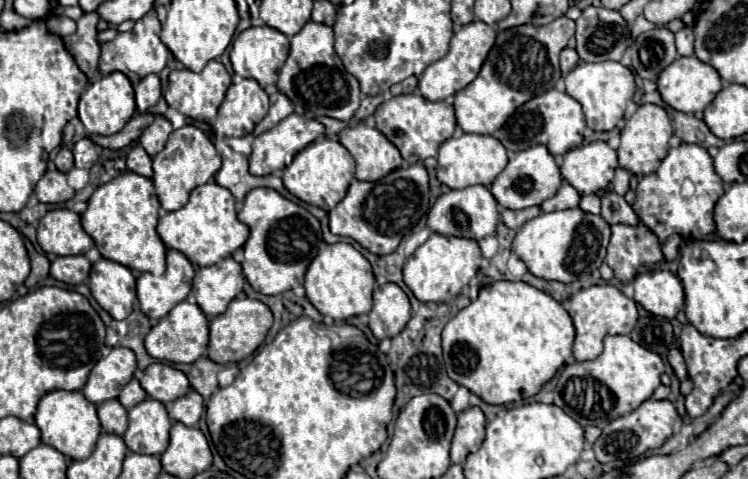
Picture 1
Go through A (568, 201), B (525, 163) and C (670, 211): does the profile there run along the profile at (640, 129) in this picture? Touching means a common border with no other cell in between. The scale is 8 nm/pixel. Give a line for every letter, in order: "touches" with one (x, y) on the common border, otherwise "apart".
A: apart
B: apart
C: touches (657, 167)

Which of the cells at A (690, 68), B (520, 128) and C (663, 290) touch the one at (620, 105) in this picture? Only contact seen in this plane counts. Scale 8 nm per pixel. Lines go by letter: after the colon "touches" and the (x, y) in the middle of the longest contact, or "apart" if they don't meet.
A: apart
B: touches (577, 102)
C: apart

